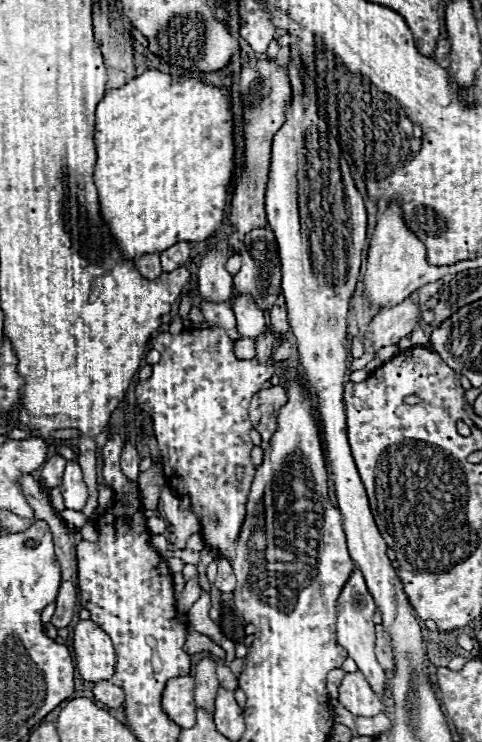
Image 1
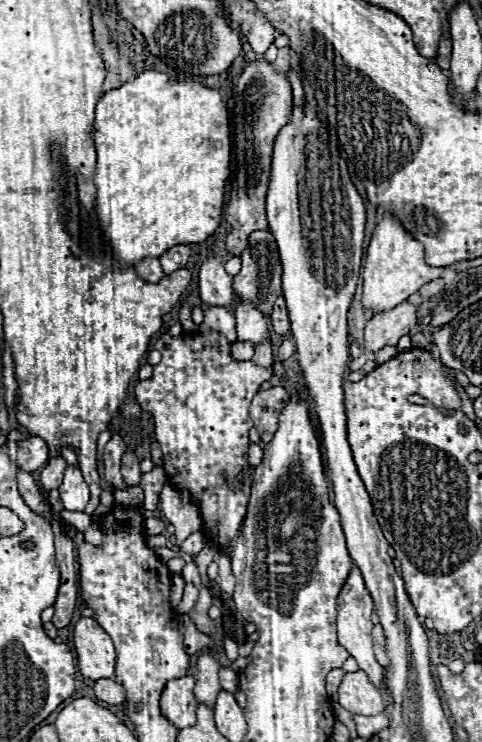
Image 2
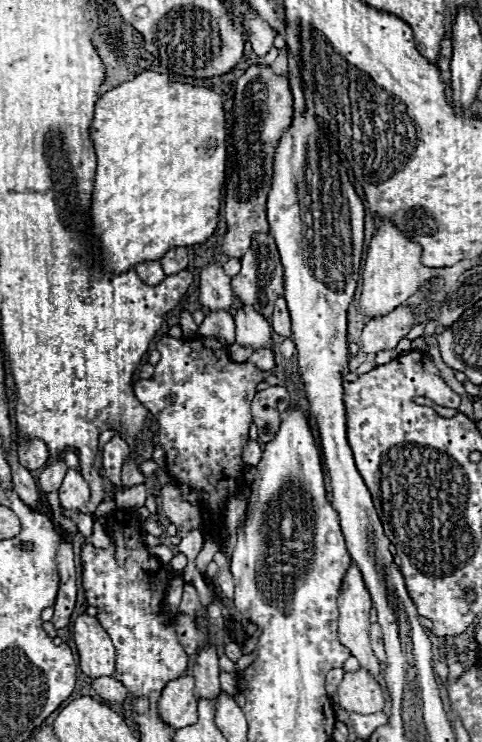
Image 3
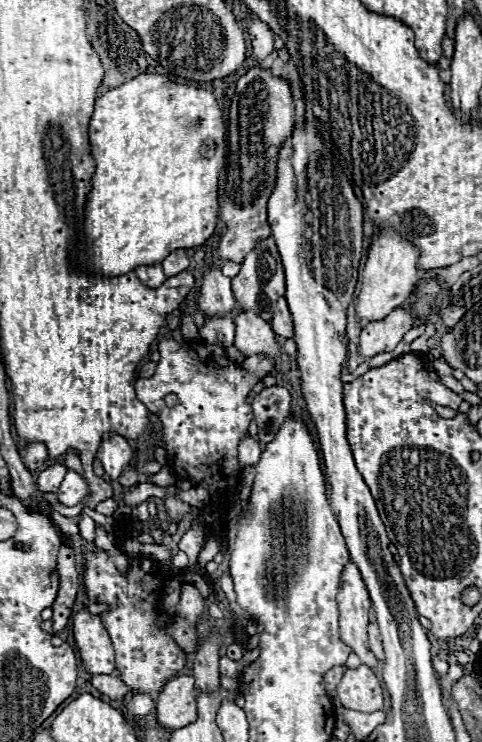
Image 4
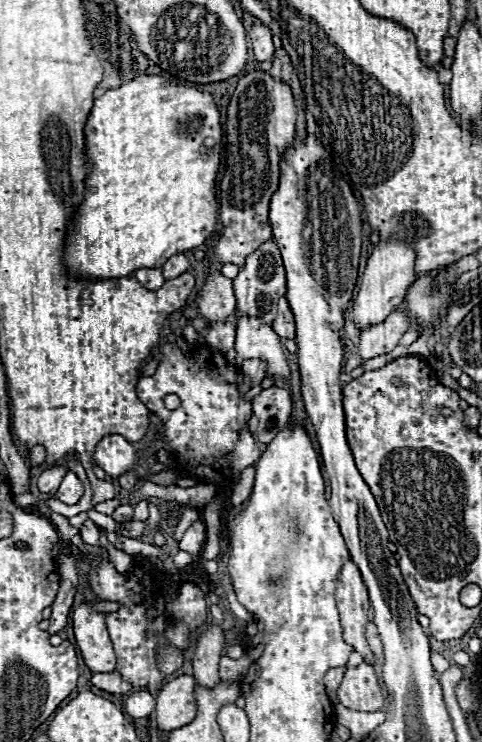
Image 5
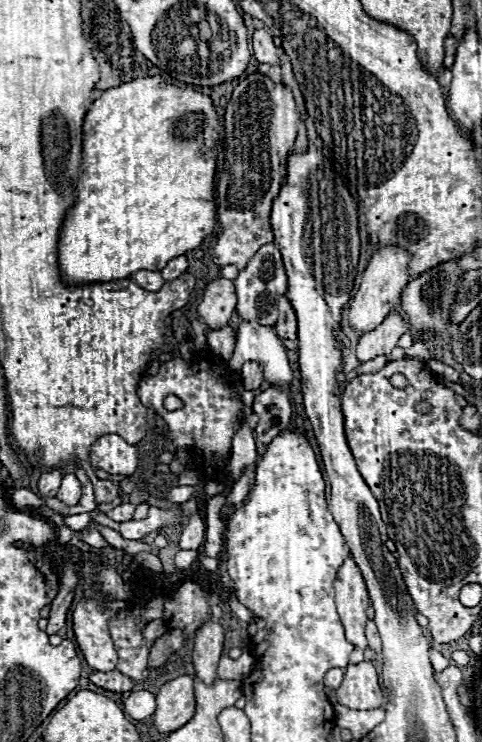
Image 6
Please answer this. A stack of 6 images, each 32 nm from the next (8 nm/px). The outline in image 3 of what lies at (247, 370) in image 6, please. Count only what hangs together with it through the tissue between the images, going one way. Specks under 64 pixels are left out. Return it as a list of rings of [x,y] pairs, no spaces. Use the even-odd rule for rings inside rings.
[[[258,350],[258,352],[254,352],[250,358],[248,358],[248,362],[250,364],[254,364],[256,368],[260,368],[260,370],[274,370],[274,356],[272,356],[272,352],[270,350]]]

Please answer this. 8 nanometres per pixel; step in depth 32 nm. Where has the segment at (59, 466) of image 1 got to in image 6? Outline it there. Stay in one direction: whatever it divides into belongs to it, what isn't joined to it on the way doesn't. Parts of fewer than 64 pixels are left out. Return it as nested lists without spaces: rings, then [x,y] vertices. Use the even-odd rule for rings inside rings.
[[[52,470],[48,474],[42,474],[40,480],[38,480],[38,490],[40,494],[44,496],[56,496],[58,492],[58,486],[60,486],[60,480],[62,480],[62,472],[60,470]]]

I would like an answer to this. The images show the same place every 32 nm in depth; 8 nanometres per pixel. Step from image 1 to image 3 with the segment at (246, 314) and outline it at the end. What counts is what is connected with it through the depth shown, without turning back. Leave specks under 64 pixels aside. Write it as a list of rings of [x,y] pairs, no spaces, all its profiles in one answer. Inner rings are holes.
[[[238,308],[236,316],[236,344],[250,348],[252,352],[260,348],[270,348],[274,350],[274,340],[272,340],[272,328],[266,318],[262,318],[256,310],[252,308]]]

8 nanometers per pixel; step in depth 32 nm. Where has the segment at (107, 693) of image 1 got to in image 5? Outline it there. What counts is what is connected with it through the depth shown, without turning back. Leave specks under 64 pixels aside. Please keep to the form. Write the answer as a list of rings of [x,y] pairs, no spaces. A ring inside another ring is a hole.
[[[96,672],[92,674],[92,684],[114,696],[124,696],[132,690],[132,684],[128,684],[118,672]]]

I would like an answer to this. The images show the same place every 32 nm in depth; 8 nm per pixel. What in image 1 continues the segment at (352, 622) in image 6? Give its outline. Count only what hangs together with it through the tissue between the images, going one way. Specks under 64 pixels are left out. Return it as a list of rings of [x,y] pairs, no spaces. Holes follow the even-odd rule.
[[[354,568],[348,582],[342,588],[340,598],[338,598],[338,620],[336,620],[338,644],[346,648],[350,658],[354,658],[358,668],[364,672],[364,676],[370,682],[370,686],[374,688],[374,692],[378,696],[382,696],[384,690],[386,690],[386,674],[384,674],[384,670],[380,668],[380,664],[376,662],[376,656],[374,656],[374,622],[372,622],[374,612],[376,612],[376,604],[372,600],[372,594],[368,592],[368,588],[364,584],[362,572],[358,568]]]

